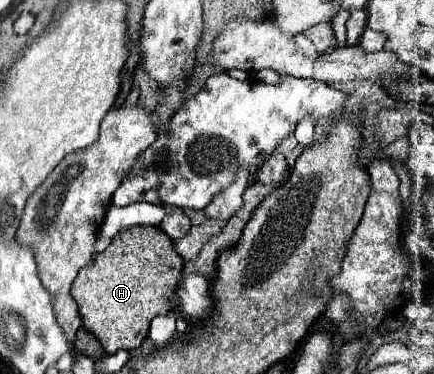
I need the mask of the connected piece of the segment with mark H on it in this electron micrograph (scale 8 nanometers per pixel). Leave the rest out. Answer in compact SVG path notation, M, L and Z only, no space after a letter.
M160 228L122 230L104 252L96 254L94 264L84 266L74 280L72 294L78 302L84 328L102 342L108 354L138 348L148 336L152 318L170 312L170 298L182 268L184 260L174 250L172 238Z

